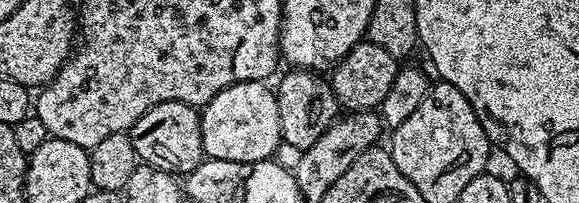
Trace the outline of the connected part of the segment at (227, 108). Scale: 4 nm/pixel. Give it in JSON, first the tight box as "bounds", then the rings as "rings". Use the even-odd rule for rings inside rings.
{"bounds":[201,80,283,162],"rings":[[[260,80],[240,82],[220,90],[201,109],[202,150],[209,159],[228,162],[269,160],[283,141],[278,113],[278,97]]]}

